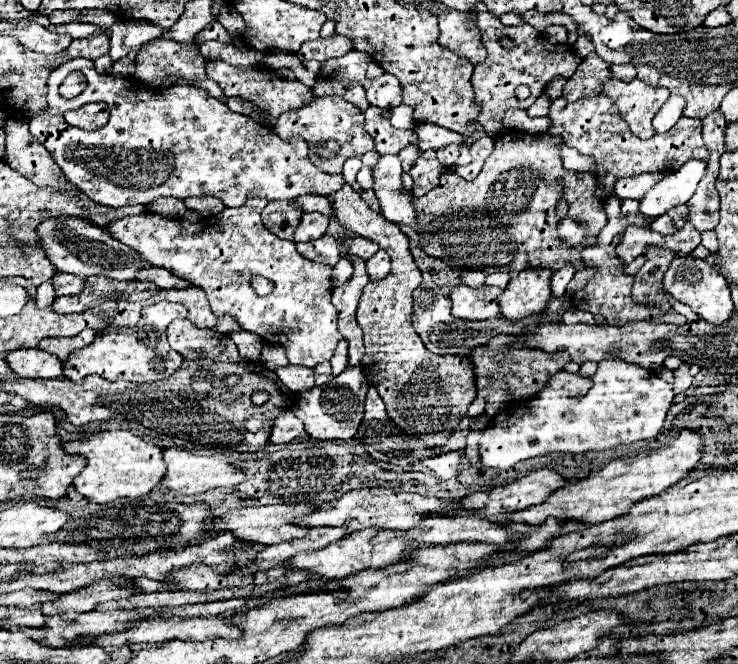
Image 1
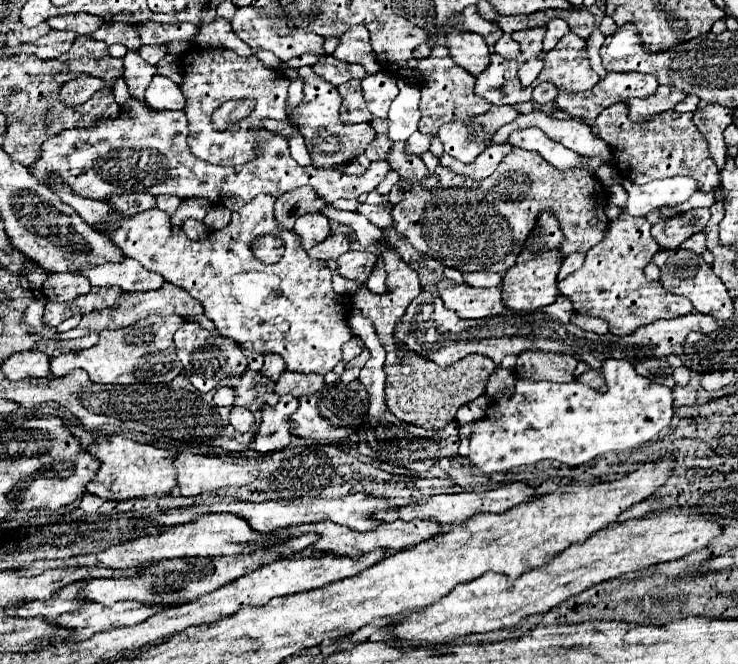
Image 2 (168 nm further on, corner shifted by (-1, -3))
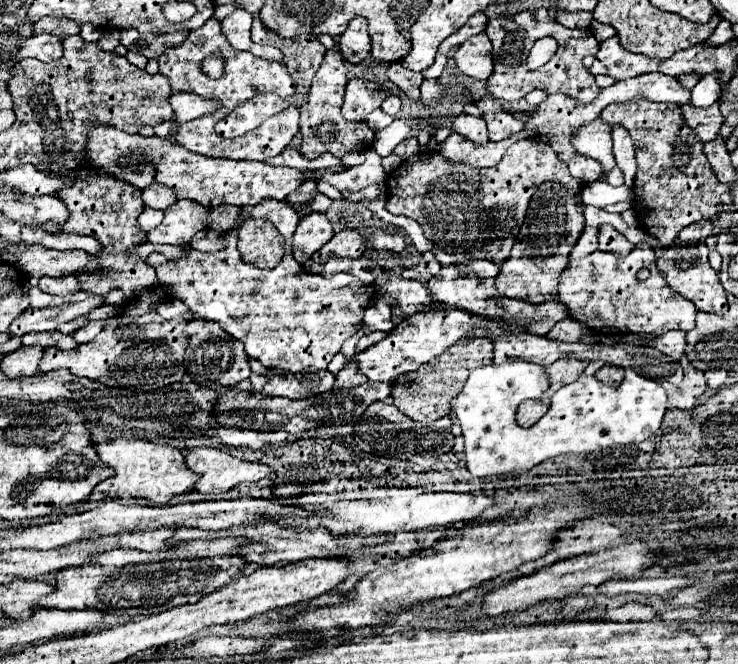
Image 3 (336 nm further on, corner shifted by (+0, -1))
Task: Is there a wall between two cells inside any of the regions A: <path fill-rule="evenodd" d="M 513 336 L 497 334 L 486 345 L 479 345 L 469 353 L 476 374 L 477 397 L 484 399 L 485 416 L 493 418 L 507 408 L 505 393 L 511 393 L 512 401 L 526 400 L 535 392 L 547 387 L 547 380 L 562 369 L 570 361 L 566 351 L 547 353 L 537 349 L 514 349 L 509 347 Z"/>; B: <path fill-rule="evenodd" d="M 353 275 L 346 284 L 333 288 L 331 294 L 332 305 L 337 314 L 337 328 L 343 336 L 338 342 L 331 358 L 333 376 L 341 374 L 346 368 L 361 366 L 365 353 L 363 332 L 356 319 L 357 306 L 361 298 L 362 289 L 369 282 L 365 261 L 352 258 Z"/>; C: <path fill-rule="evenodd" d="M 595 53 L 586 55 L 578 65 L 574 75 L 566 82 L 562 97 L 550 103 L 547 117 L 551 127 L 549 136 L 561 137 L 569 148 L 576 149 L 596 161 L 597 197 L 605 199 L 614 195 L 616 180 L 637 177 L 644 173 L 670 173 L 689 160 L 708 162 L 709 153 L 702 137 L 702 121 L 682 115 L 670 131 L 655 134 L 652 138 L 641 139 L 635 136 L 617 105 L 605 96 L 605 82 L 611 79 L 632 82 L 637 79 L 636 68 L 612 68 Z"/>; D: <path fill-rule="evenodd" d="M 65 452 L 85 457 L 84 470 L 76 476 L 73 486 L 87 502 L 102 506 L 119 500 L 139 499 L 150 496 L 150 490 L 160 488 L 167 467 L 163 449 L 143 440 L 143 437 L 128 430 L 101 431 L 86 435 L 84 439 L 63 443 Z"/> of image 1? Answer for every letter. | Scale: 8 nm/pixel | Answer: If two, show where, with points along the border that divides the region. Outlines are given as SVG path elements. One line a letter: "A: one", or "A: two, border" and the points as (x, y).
A: one
B: two, border (343, 339), (348, 345), (348, 367)
C: two, border (602, 93), (576, 101), (568, 101), (562, 97)
D: one

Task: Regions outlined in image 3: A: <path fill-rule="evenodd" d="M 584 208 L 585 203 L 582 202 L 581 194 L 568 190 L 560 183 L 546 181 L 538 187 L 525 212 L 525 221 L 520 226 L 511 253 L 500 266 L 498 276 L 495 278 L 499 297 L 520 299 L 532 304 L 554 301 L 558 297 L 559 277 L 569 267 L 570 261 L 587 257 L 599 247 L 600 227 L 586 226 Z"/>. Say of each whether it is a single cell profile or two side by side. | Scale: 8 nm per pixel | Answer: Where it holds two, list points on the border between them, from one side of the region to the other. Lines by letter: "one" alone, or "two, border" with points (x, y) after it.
A: two, border (585, 225), (570, 251), (568, 258), (570, 260)

